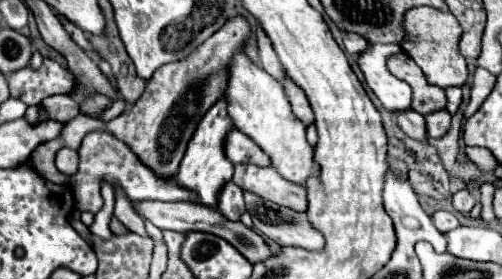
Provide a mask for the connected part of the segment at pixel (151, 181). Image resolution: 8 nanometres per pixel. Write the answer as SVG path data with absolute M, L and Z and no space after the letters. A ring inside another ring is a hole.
M91 131L85 135L81 147L77 149L79 169L71 175L71 193L75 199L75 207L79 211L97 213L101 209L101 183L107 181L113 189L121 189L129 201L141 199L157 199L157 201L193 201L197 195L187 191L175 183L175 179L159 179L149 167L145 167L135 153L119 139L115 139L109 131Z

